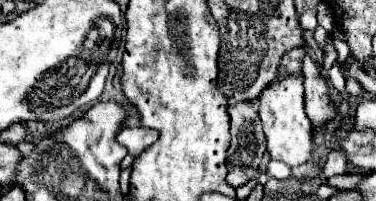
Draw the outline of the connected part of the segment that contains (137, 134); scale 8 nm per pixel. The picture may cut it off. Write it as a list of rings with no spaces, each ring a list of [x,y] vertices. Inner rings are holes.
[[[122,128],[118,134],[118,142],[128,148],[128,156],[122,160],[122,168],[128,168],[136,156],[140,156],[146,148],[150,148],[158,140],[158,132],[152,128]]]

